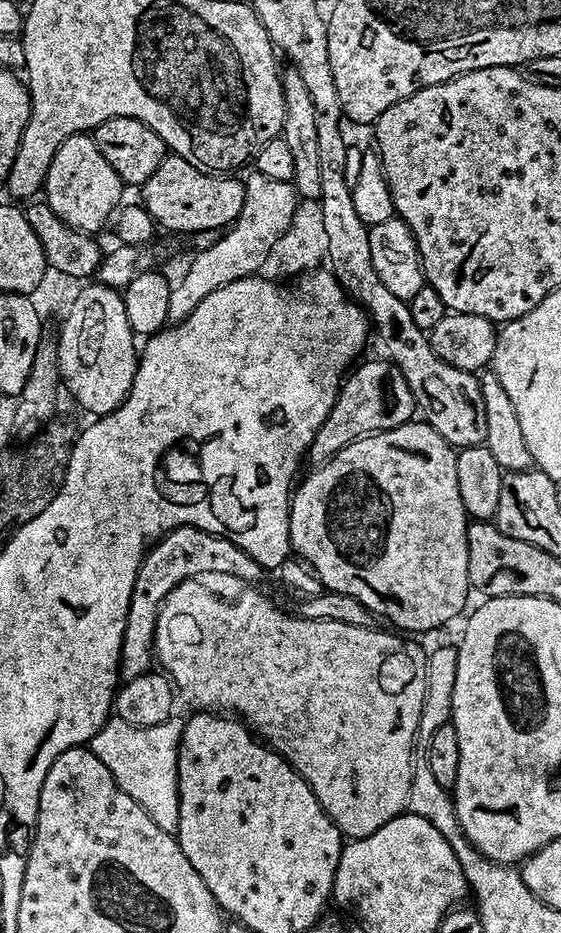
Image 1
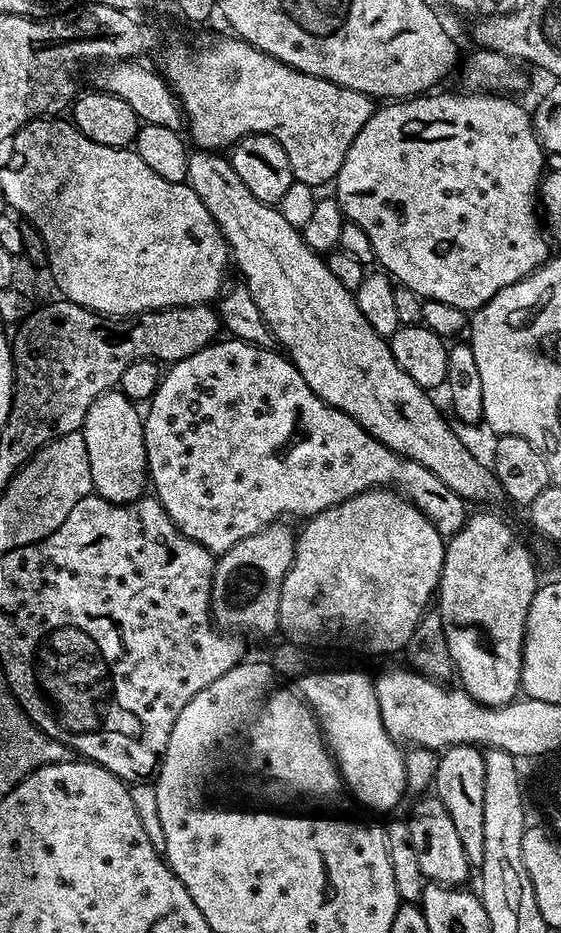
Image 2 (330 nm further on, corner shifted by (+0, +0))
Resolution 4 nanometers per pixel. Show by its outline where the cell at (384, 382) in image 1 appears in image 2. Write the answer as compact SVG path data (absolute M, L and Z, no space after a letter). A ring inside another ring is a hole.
M277 522L266 526L258 534L250 534L250 538L242 538L242 542L230 546L230 550L226 550L215 561L212 571L212 615L221 629L231 630L236 634L257 632L260 636L268 636L272 631L277 631L280 623L282 582L294 562L298 539L297 533L291 532L284 524L287 523Z

